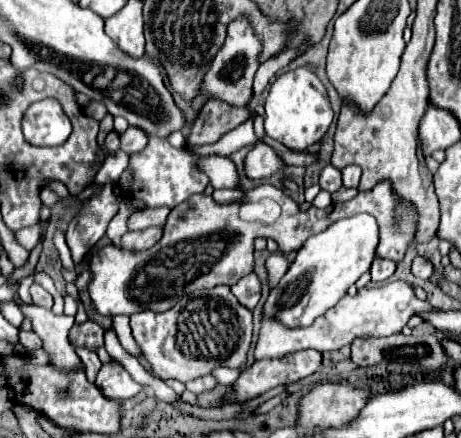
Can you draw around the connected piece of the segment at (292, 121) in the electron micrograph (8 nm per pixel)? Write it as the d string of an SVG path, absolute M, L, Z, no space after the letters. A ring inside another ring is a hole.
M311 65L281 74L269 90L265 100L265 132L273 140L283 142L291 150L305 150L309 144L321 140L333 120L333 108L329 104L325 86L313 74Z

